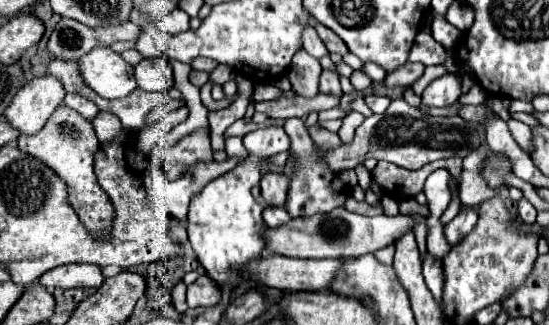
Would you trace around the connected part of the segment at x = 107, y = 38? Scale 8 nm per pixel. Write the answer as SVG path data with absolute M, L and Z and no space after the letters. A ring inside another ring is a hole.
M61 17L47 43L47 49L55 59L71 61L71 59L81 59L93 47L109 47L115 41L135 41L137 37L139 37L139 27L131 21L93 29L75 19Z

